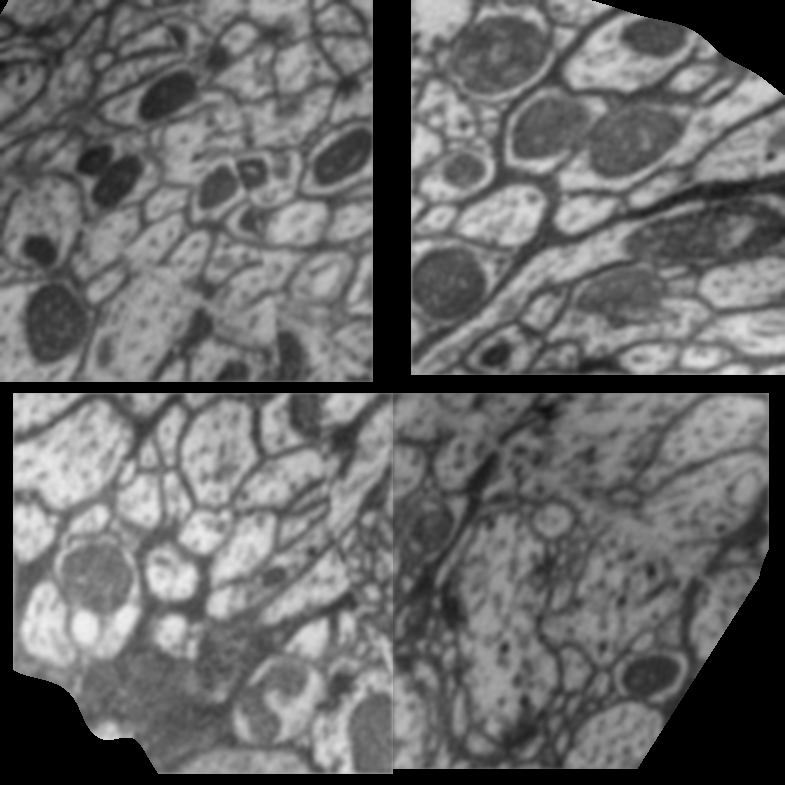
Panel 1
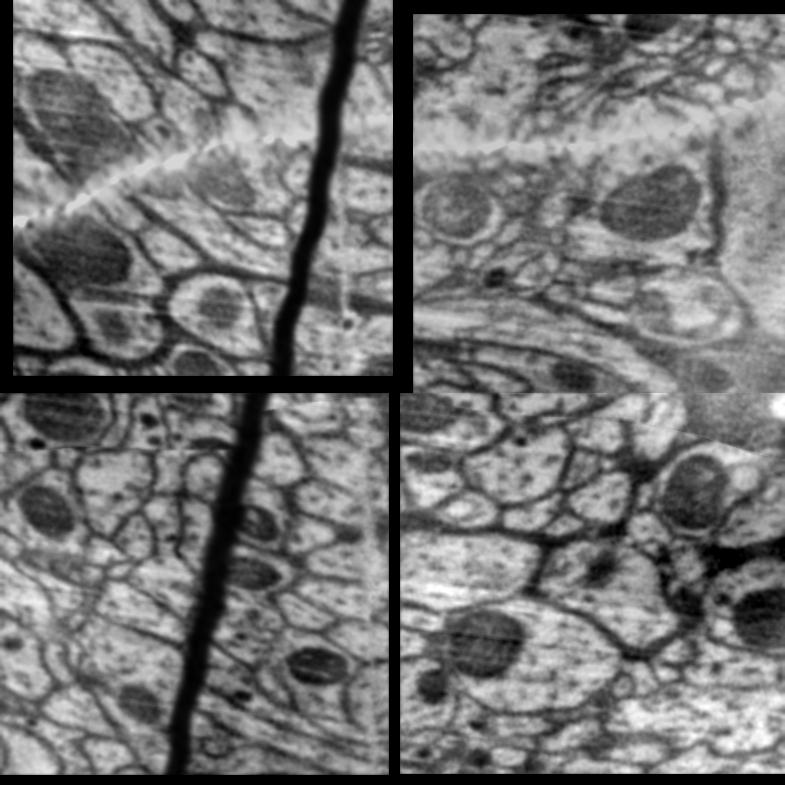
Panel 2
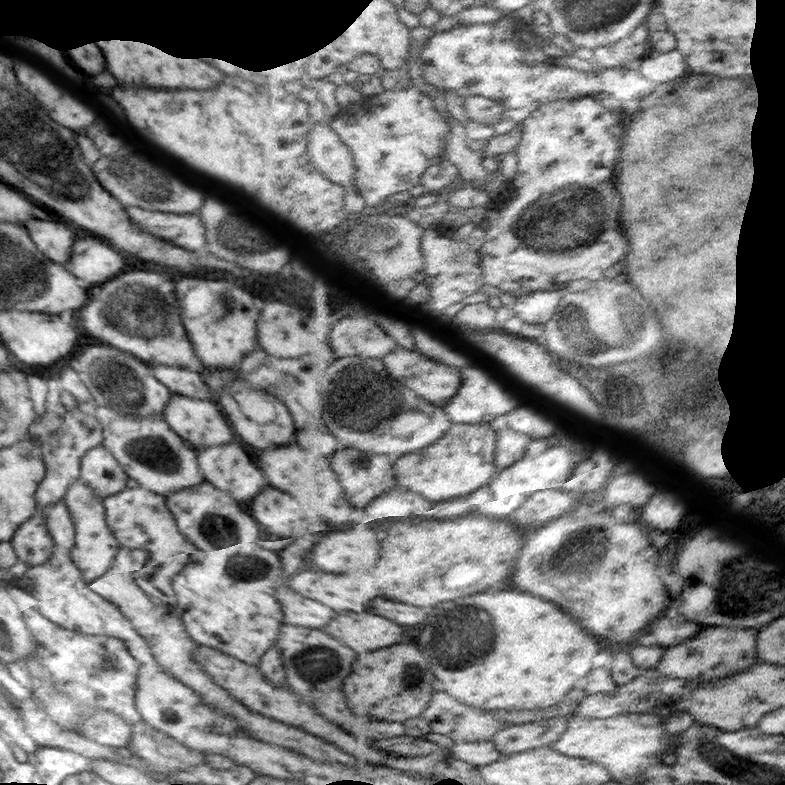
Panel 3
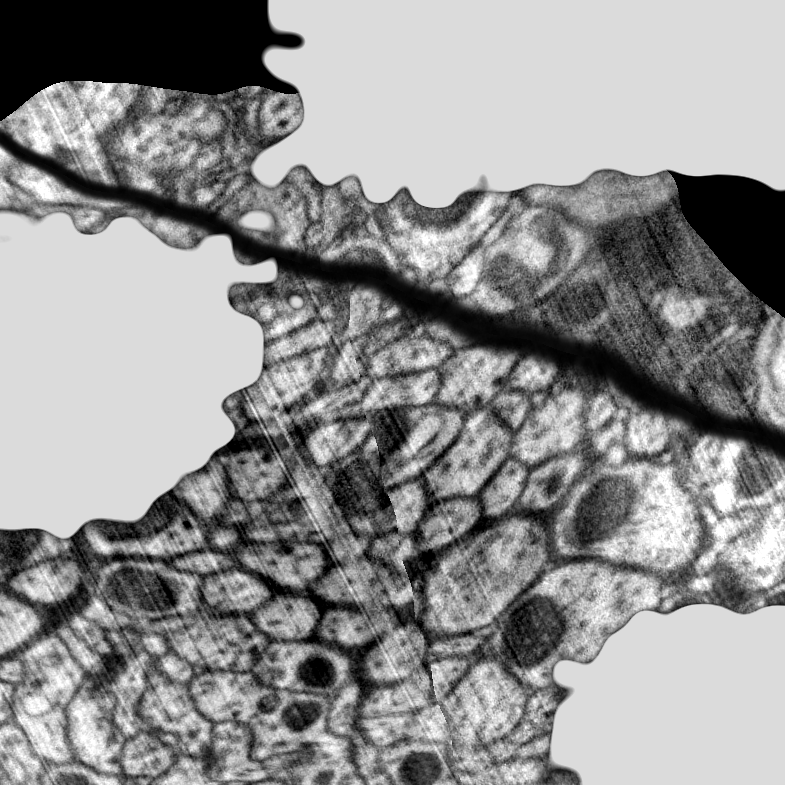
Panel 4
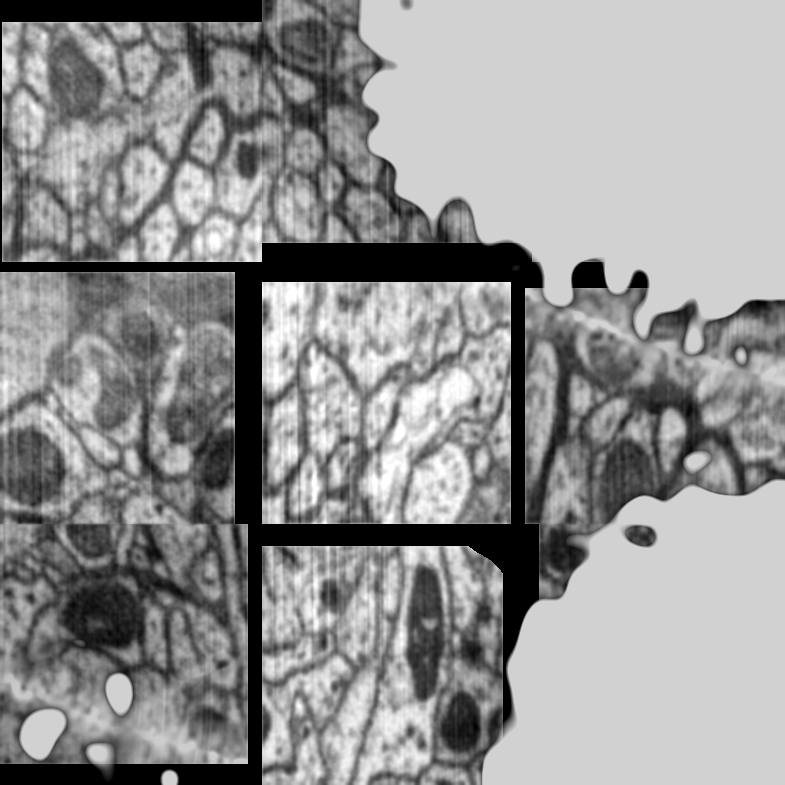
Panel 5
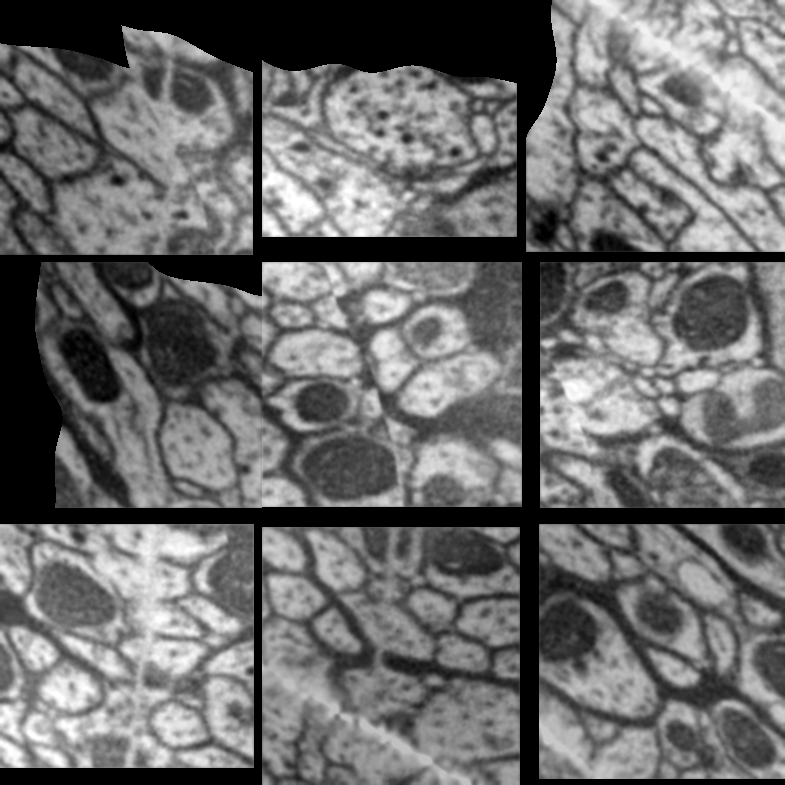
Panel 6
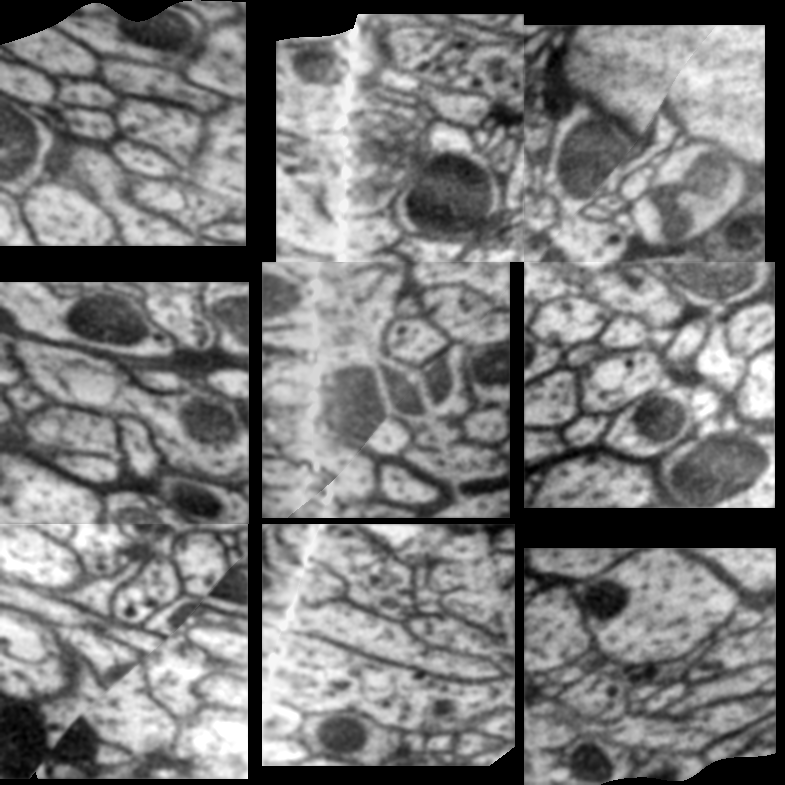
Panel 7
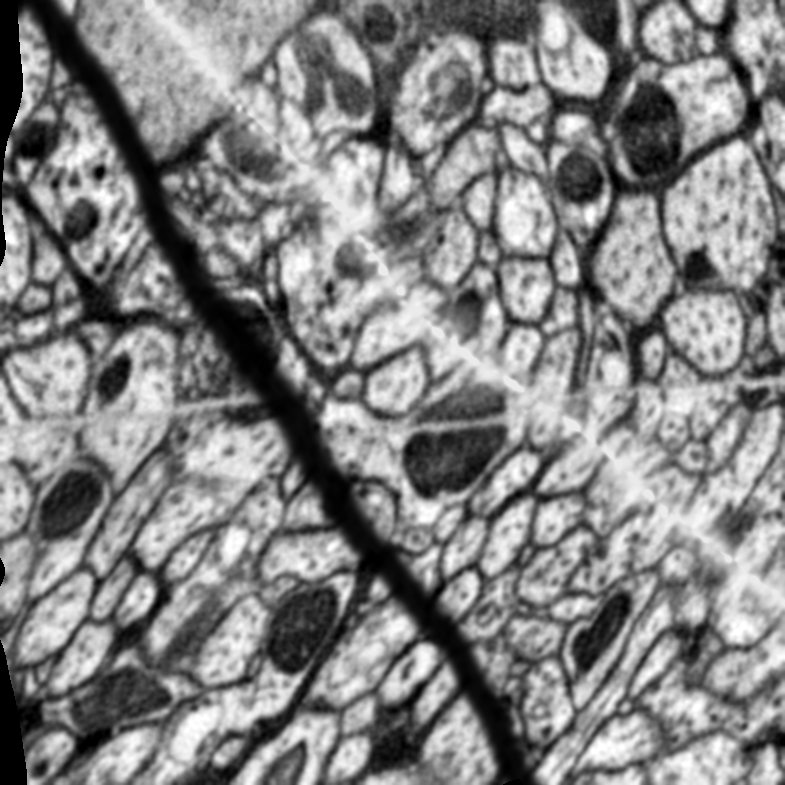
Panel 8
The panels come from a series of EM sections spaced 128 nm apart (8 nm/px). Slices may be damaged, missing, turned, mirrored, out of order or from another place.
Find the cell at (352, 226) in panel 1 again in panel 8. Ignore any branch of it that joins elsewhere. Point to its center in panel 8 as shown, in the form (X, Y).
(509, 531)

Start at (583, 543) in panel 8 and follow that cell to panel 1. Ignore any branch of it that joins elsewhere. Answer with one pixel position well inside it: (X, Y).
(362, 151)

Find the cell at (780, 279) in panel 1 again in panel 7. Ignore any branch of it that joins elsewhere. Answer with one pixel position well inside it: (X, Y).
(59, 216)

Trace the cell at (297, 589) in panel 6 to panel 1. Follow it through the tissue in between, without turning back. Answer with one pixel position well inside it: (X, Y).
(300, 224)

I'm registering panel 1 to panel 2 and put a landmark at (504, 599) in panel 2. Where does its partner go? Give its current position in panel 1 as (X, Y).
(77, 362)

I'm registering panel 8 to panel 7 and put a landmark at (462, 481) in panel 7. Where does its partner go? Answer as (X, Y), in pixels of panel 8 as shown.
(565, 388)

